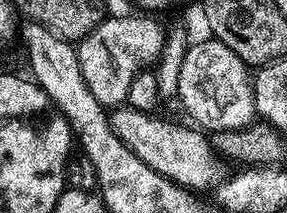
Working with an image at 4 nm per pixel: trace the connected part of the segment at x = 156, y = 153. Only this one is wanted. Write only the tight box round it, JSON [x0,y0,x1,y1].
[109,108,217,192]

